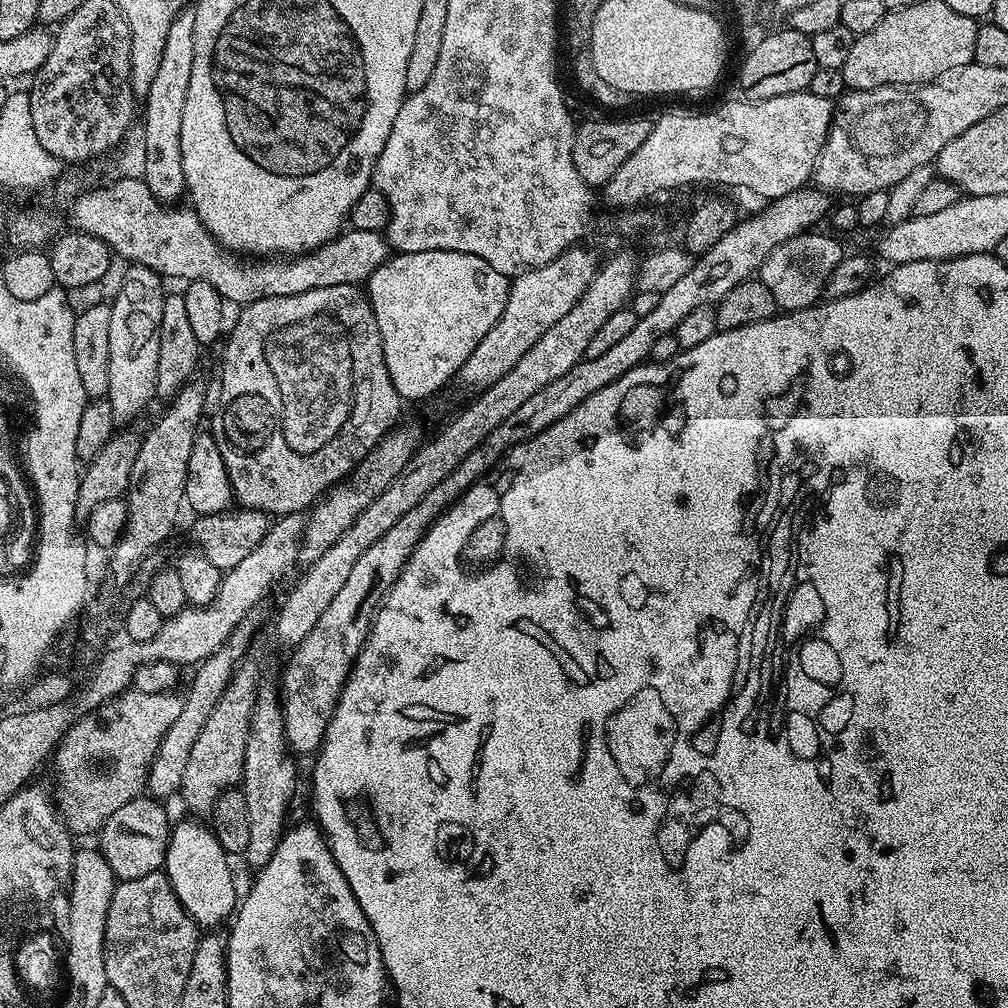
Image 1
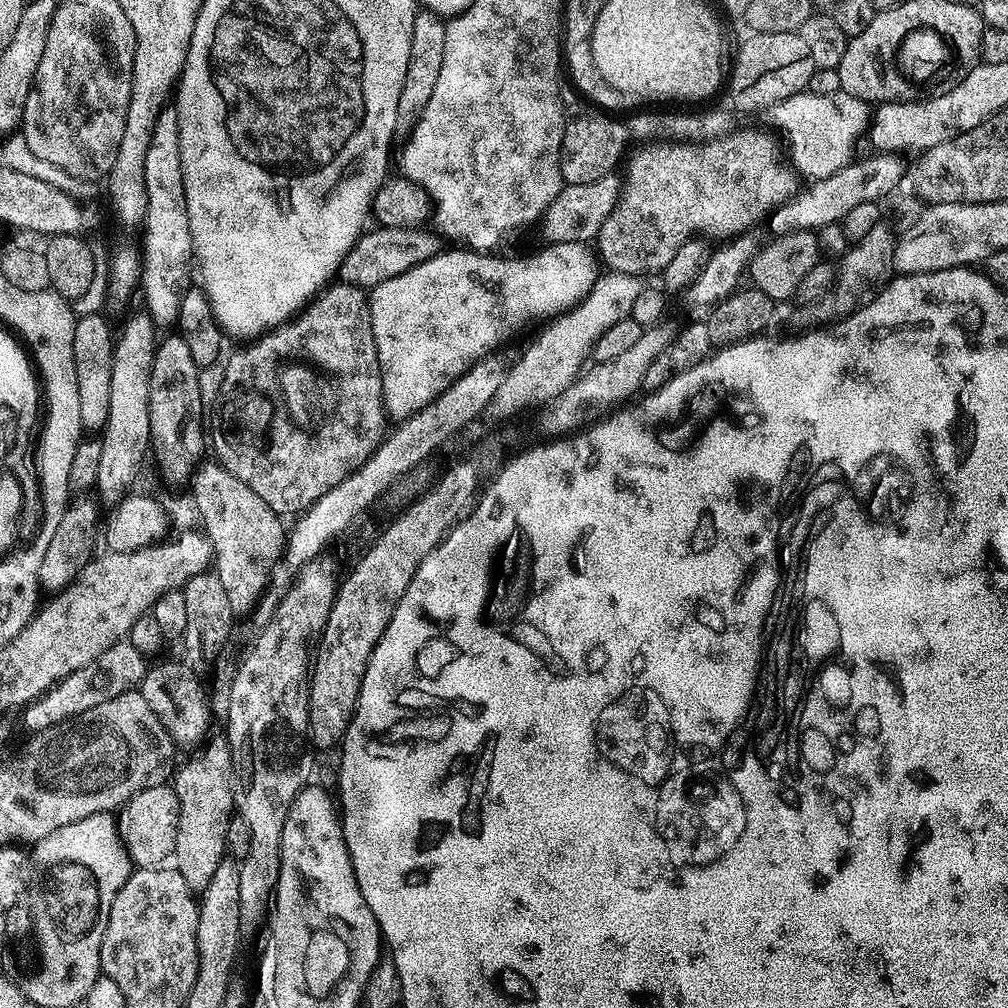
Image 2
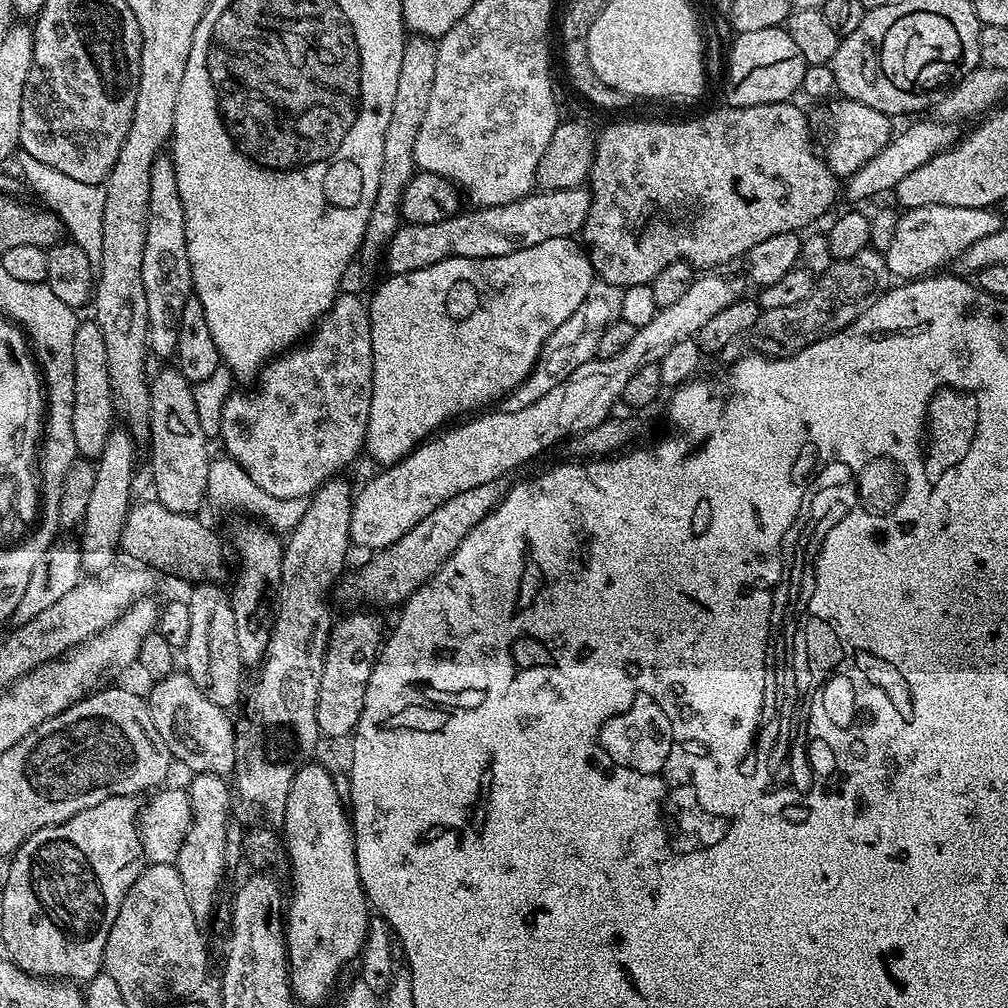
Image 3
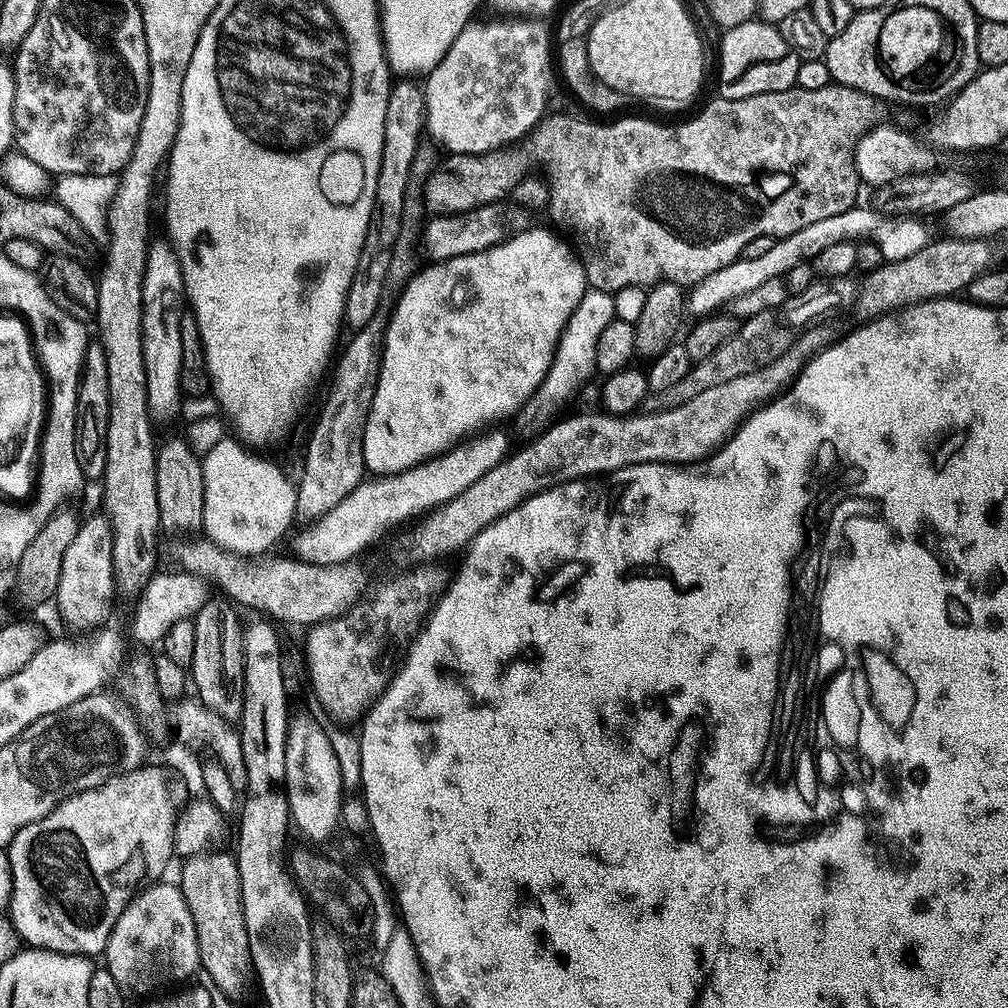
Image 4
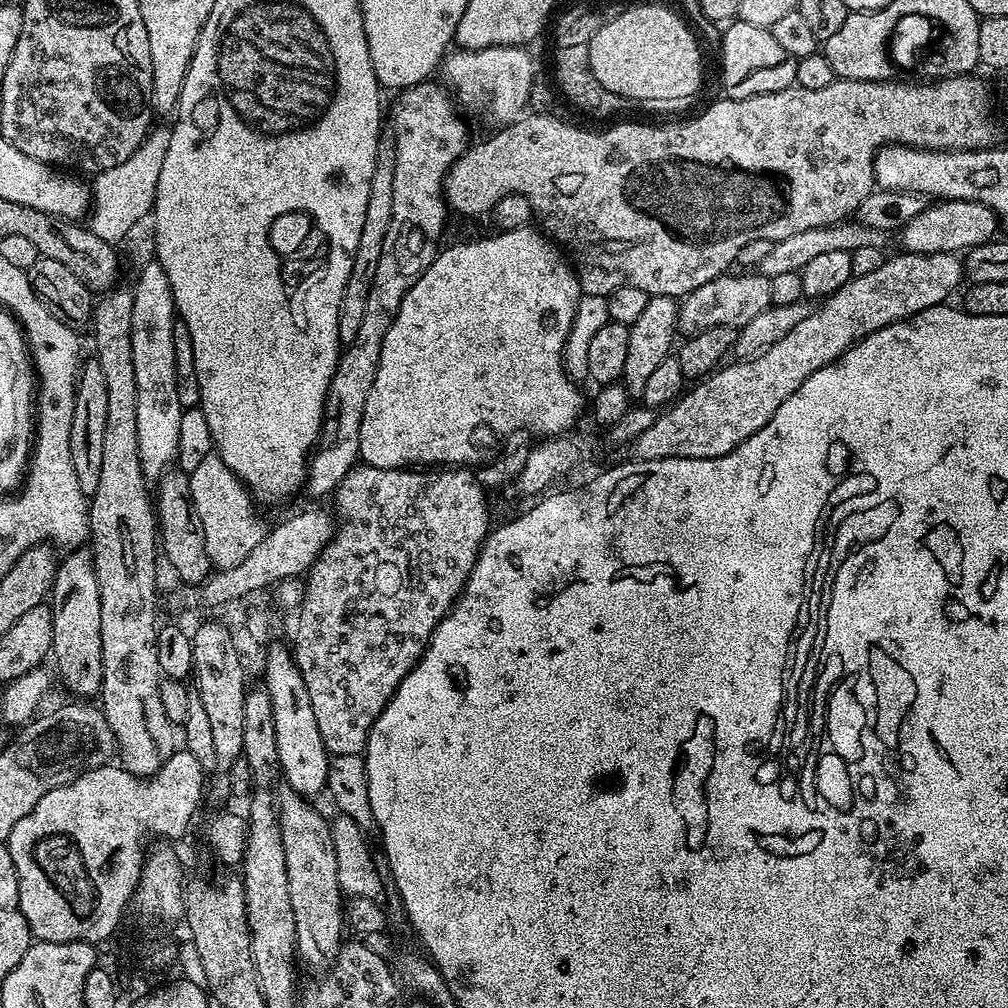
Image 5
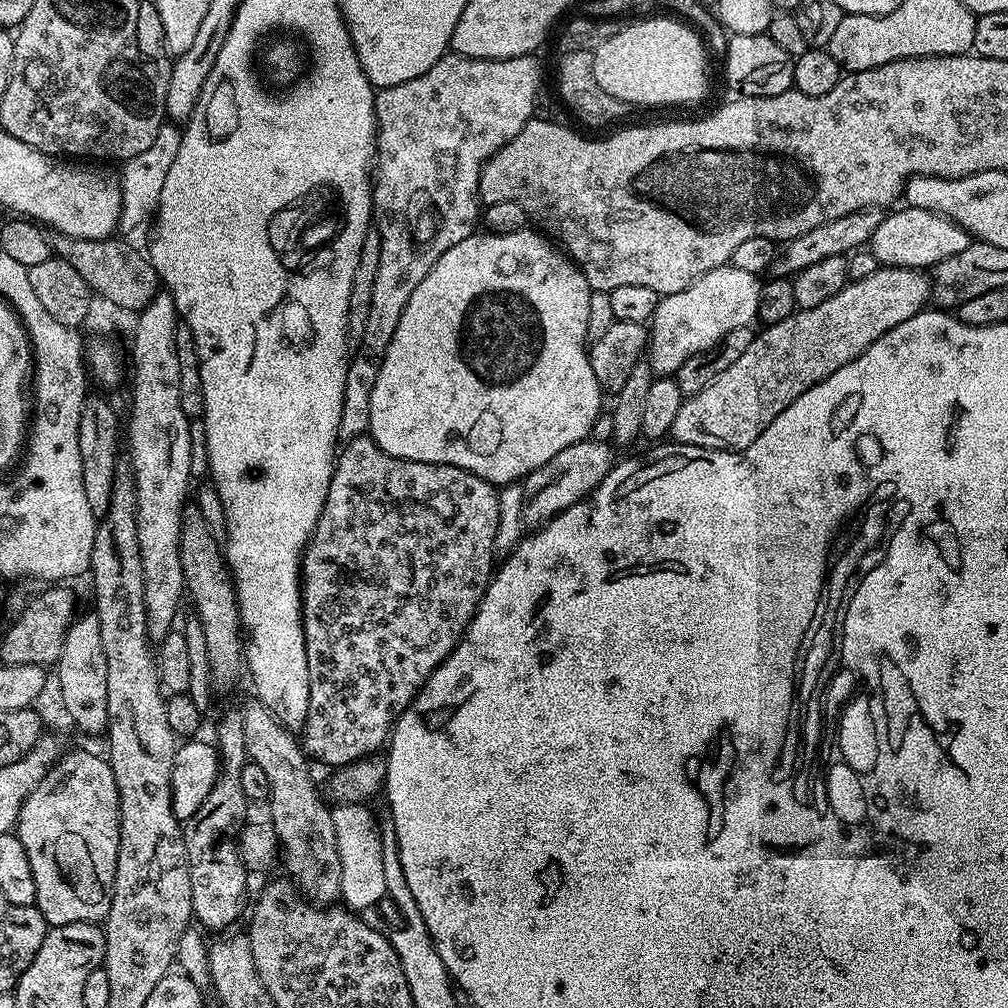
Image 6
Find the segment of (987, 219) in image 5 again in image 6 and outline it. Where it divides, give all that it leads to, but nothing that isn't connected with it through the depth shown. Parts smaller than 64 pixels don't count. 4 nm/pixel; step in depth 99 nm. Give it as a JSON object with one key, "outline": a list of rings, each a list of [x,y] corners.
{"outline":[[[900,206],[892,211],[885,215],[870,241],[871,252],[883,267],[928,270],[961,250],[966,250],[970,242],[968,231],[962,225],[930,210]]]}

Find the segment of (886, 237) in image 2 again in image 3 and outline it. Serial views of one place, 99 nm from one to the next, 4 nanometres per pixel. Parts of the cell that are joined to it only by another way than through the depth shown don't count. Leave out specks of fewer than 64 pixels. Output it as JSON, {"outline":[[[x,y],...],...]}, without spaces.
{"outline":[[[870,246],[854,254],[854,258],[835,261],[826,274],[819,276],[812,296],[806,298],[806,302],[798,306],[782,306],[778,310],[765,308],[761,311],[754,329],[756,344],[768,358],[798,354],[806,346],[853,324],[867,308],[878,302],[878,298],[884,296],[893,280],[885,253],[875,252]]]}

